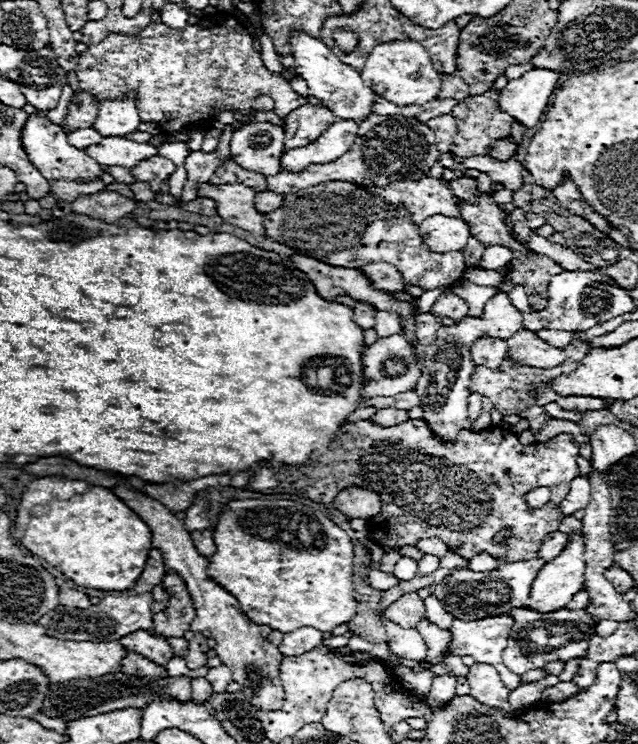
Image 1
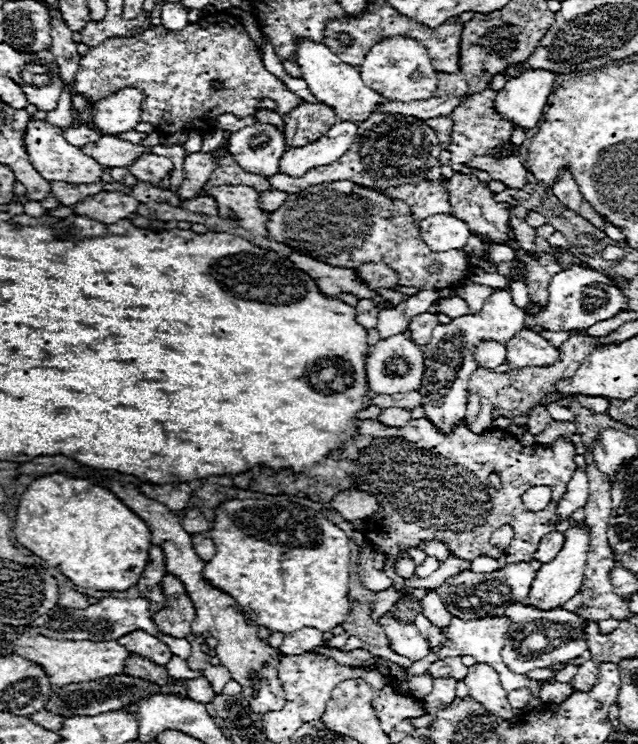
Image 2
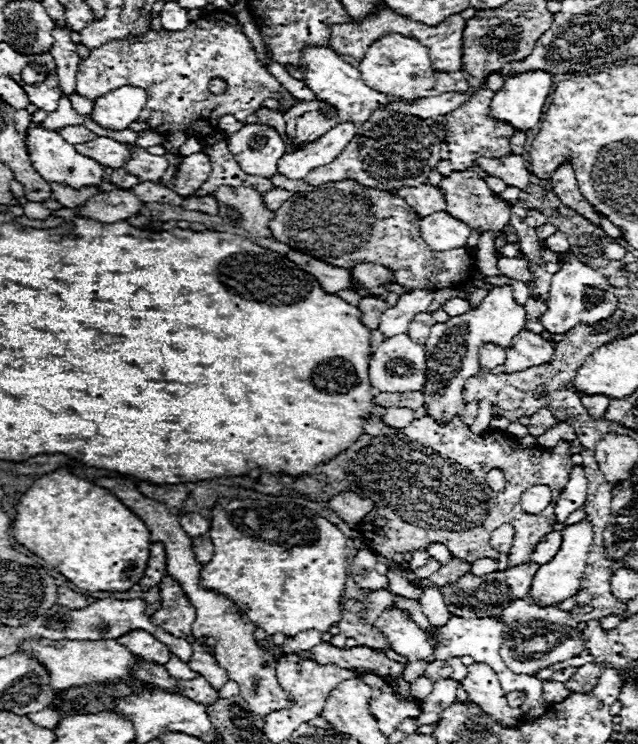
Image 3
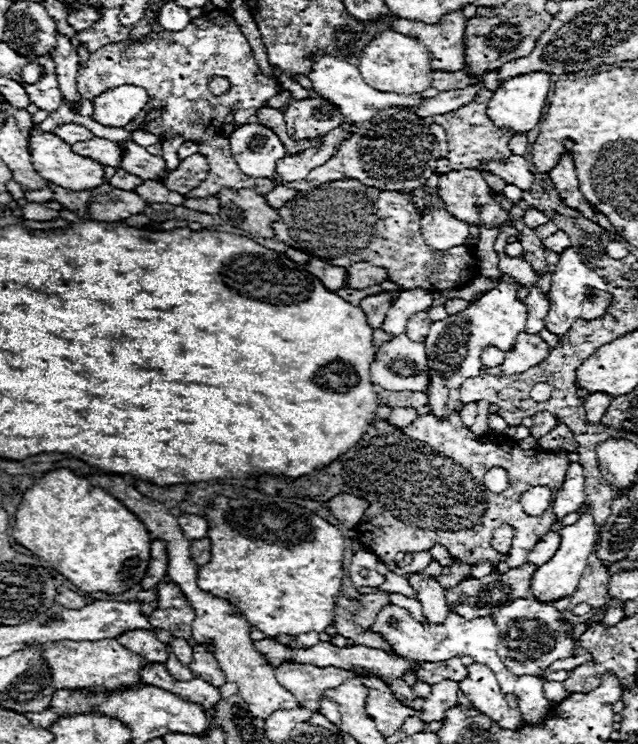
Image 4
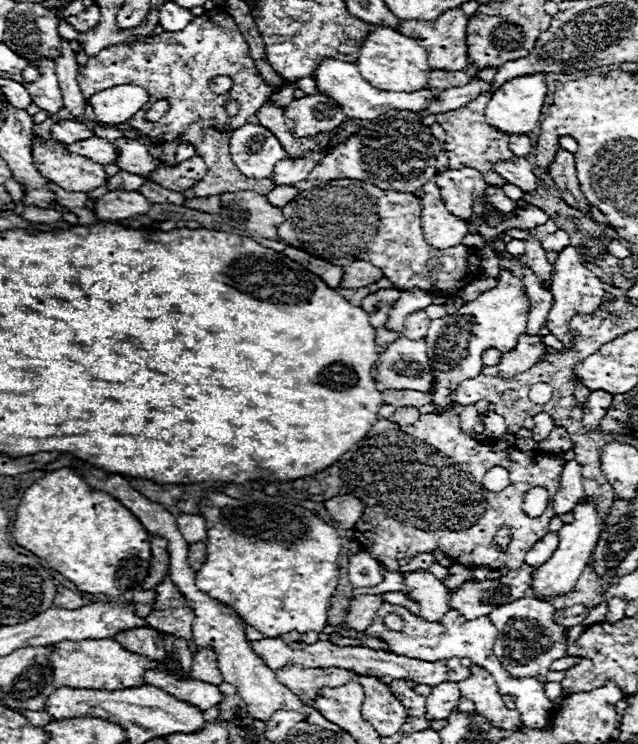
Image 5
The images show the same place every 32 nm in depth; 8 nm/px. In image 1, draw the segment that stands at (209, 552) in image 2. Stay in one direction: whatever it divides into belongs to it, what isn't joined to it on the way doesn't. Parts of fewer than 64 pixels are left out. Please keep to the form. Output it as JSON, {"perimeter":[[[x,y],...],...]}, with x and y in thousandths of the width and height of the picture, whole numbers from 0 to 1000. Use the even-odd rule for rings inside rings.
{"perimeter":[[[304,712],[301,715],[301,726],[304,726],[304,734],[310,737],[310,742],[317,747],[332,747],[339,734],[335,734],[335,726],[332,726],[332,712]]]}

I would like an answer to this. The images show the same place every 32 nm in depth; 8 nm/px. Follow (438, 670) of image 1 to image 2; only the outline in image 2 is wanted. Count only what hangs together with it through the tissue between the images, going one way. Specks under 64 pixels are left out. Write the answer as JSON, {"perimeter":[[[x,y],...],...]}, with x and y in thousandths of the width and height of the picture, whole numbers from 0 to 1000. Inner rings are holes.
{"perimeter":[[[696,884],[696,887],[687,887],[687,890],[674,892],[671,906],[674,906],[677,911],[708,909],[708,911],[715,911],[715,914],[724,914],[724,911],[730,909],[730,895],[724,892],[721,884]]]}

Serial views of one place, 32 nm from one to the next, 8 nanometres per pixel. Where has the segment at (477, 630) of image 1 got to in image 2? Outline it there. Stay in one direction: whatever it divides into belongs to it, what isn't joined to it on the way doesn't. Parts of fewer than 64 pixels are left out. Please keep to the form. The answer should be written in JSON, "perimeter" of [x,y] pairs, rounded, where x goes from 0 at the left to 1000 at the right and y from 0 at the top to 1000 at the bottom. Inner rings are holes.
{"perimeter":[[[793,828],[787,831],[752,831],[752,833],[743,833],[743,836],[730,836],[730,833],[721,833],[721,831],[708,831],[705,841],[696,844],[696,849],[702,852],[702,860],[696,866],[696,871],[690,874],[687,884],[702,884],[702,882],[743,882],[746,890],[759,890],[759,892],[768,892],[781,906],[784,906],[784,917],[787,922],[799,930],[799,927],[809,927],[809,925],[818,925],[818,922],[831,922],[837,925],[837,930],[843,930],[846,925],[846,917],[840,914],[828,914],[824,909],[815,909],[815,906],[806,906],[799,903],[790,890],[787,890],[787,882],[784,882],[784,874],[787,868],[793,866],[793,855],[796,855],[796,844],[799,844],[799,833]]]}

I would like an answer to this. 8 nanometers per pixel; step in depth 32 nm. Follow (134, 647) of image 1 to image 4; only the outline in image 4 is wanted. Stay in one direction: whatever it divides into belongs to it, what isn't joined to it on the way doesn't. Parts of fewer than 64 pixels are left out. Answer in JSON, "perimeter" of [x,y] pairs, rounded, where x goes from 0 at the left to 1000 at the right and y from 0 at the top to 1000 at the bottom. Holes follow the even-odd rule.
{"perimeter":[[[204,847],[182,858],[204,876],[229,884],[232,890],[257,892],[263,887],[263,871],[235,847]]]}

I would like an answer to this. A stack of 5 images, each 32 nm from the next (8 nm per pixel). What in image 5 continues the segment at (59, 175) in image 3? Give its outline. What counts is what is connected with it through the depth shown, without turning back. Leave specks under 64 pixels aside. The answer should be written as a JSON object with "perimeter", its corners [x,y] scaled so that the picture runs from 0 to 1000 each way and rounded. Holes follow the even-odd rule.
{"perimeter":[[[53,180],[53,218],[60,218],[60,231],[82,242],[85,247],[91,247],[94,253],[107,255],[107,258],[141,258],[160,247],[166,247],[166,231],[163,231],[163,223],[141,215],[141,212],[132,212],[132,210],[119,210],[119,207],[107,207],[103,204],[103,194],[100,191],[91,191],[85,185],[75,185],[75,188],[63,188],[56,180]]]}

